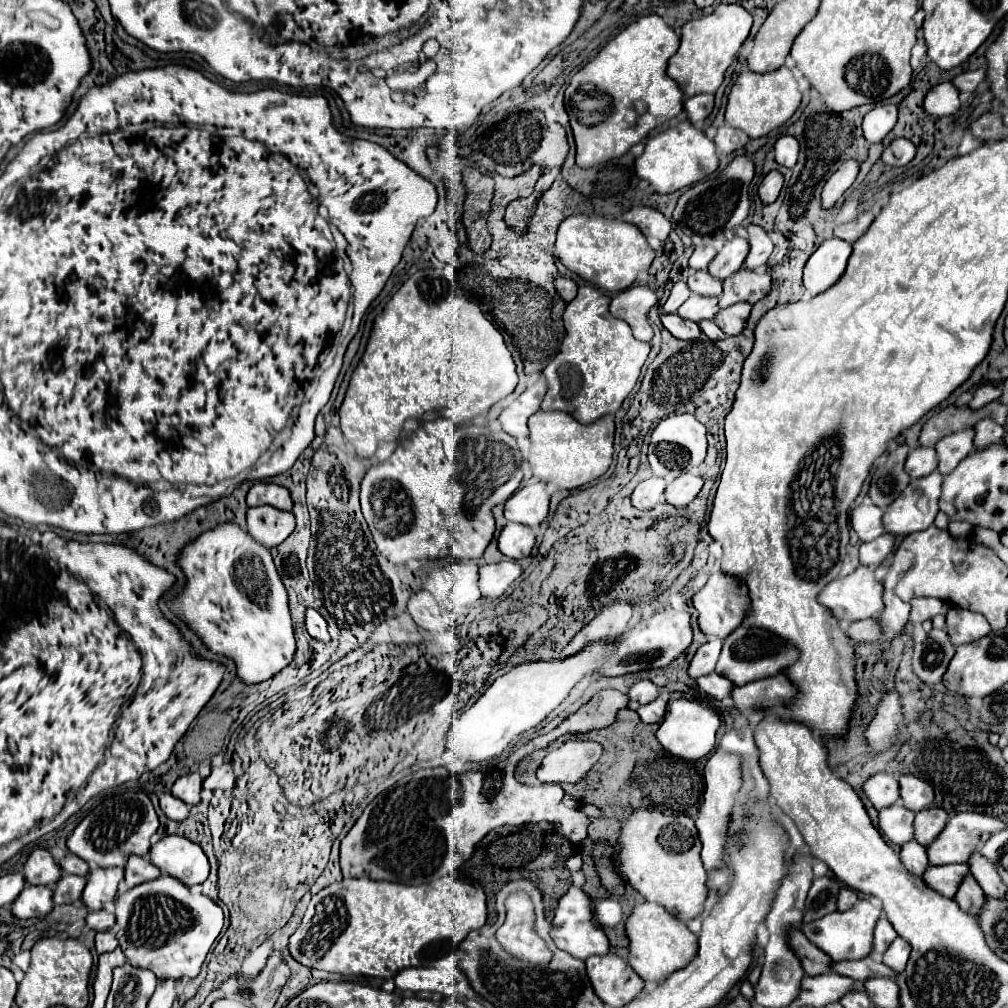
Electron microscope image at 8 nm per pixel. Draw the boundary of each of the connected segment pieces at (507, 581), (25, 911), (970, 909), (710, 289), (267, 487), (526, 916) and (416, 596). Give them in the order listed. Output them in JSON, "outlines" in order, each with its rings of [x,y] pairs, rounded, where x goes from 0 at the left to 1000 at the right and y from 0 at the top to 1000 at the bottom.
{"outlines":[[[[499,555],[497,559],[479,561],[475,564],[475,582],[479,592],[483,594],[495,594],[501,590],[505,580],[515,574],[519,568],[519,563],[509,555]]],[[[27,878],[25,886],[17,890],[11,898],[11,904],[17,912],[31,912],[31,910],[45,910],[53,904],[53,884],[55,878]]],[[[959,866],[945,890],[951,898],[951,902],[955,902],[957,906],[963,906],[963,908],[969,908],[975,894],[977,894],[977,886],[971,882],[967,870],[963,866]]],[[[688,269],[684,273],[682,283],[684,283],[684,287],[688,291],[697,293],[697,295],[711,295],[711,293],[715,293],[715,279],[705,275],[701,269]]],[[[253,479],[249,483],[249,487],[245,489],[245,501],[247,503],[269,501],[279,507],[289,507],[289,503],[291,503],[287,487],[273,479]]],[[[517,884],[509,886],[505,888],[501,898],[503,898],[503,912],[499,920],[493,924],[493,932],[497,934],[497,938],[505,945],[511,945],[511,949],[517,949],[521,953],[529,955],[547,953],[547,943],[529,924],[531,906],[525,888]]],[[[416,586],[416,588],[410,588],[410,592],[406,594],[406,600],[404,600],[410,616],[424,624],[424,626],[438,626],[441,622],[439,618],[439,608],[438,608],[438,602],[434,600],[432,592],[426,588],[426,586]]]]}

